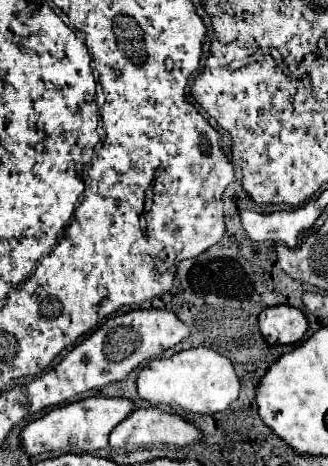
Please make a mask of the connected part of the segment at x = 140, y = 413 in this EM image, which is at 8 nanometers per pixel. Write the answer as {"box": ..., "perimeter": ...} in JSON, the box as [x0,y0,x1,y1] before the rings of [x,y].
{"box":[109,409,201,449],"perimeter":[[[137,409],[121,421],[109,435],[109,447],[121,449],[127,445],[187,445],[199,439],[201,433],[179,415],[159,409]]]}

